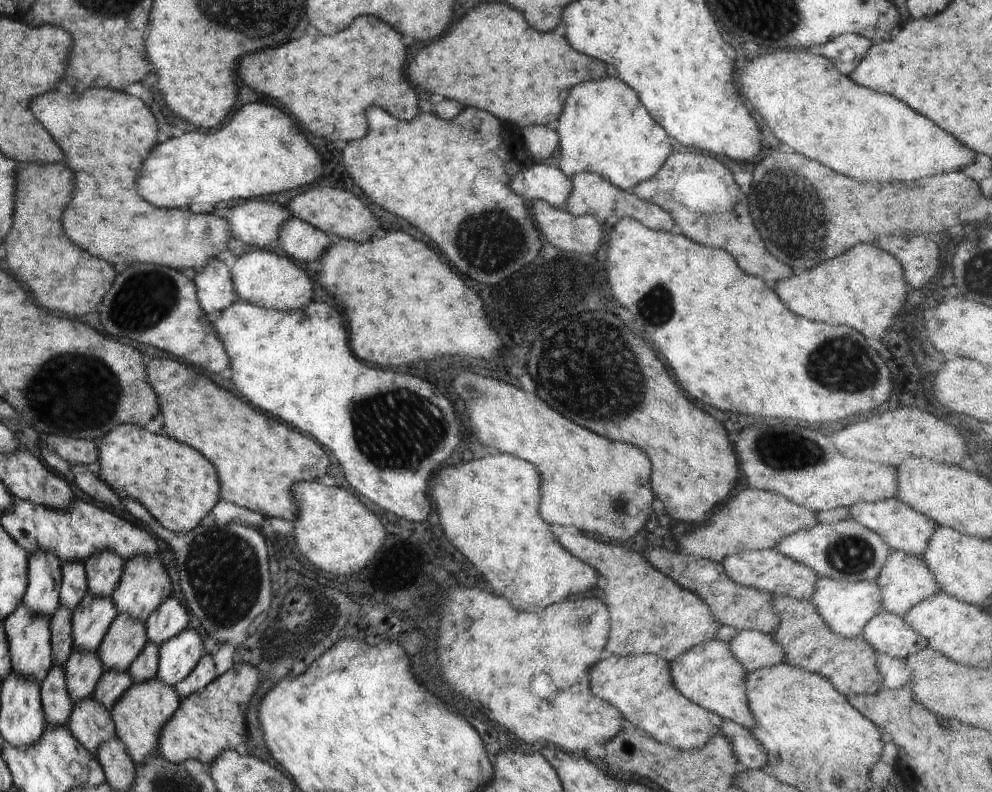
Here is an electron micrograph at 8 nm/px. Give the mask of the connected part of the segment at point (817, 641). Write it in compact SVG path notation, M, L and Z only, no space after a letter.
M777 595L772 599L772 610L779 616L780 624L771 636L784 650L784 663L824 676L845 697L873 695L884 690L884 676L878 670L876 652L862 636L846 638L836 634L820 618L811 601Z

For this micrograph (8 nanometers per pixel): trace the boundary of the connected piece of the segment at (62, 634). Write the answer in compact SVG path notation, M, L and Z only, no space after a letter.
M58 606L50 619L51 654L54 666L64 666L72 654L72 610Z

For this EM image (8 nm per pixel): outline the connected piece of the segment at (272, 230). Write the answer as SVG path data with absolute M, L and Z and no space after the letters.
M248 200L234 206L232 216L226 220L230 224L232 238L250 246L266 248L278 243L280 230L291 216L291 211L281 204Z

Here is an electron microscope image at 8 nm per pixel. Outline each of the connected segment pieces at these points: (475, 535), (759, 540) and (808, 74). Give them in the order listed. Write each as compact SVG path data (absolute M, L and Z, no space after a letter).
M496 454L470 460L462 466L446 466L432 480L432 496L438 508L440 526L450 540L486 578L494 594L504 596L516 610L540 612L552 602L596 588L598 574L585 562L570 556L550 534L548 524L538 514L540 476L532 464L510 454Z
M744 488L728 502L724 502L704 526L690 530L686 536L680 538L681 552L686 552L697 559L706 559L720 563L726 556L738 552L752 552L753 550L775 549L783 538L788 538L800 528L812 528L816 524L816 514L798 504L784 500L772 492L750 490Z
M776 50L772 54L758 56L746 62L742 74L742 96L752 104L752 108L768 122L774 136L788 144L794 152L800 152L836 172L858 180L918 180L938 172L952 172L972 164L974 152L964 148L954 136L948 136L942 128L932 124L932 120L912 112L904 102L894 96L880 92L870 92L870 88L854 84L848 76L838 74L830 60L822 56L812 56L808 52Z

